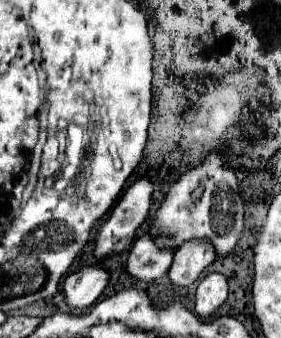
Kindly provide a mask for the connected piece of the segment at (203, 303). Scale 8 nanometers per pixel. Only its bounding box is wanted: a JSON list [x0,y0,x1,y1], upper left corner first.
[196,273,228,317]

